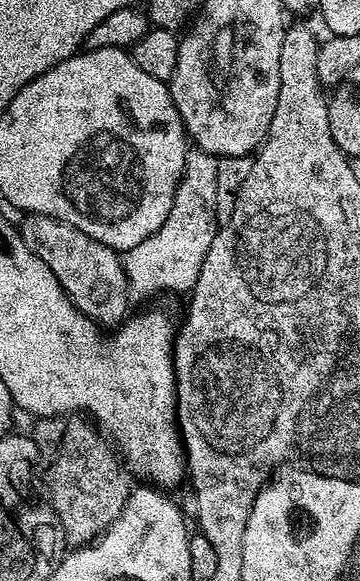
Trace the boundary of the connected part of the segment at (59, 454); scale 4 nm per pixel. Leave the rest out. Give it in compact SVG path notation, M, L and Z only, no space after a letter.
M79 413L55 414L53 418L36 418L34 424L36 427L30 430L30 437L40 453L38 462L39 465L44 465L44 486L52 493L50 505L60 517L60 528L67 545L79 548L95 542L110 524L114 524L114 520L118 520L130 493L129 475L117 451L110 445L109 439L101 434L87 417Z

